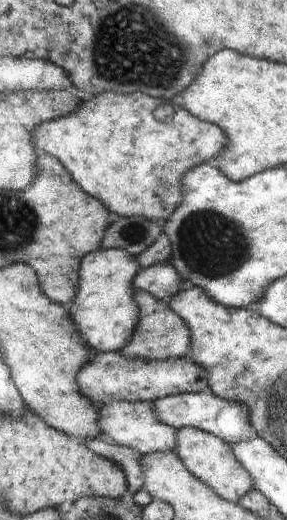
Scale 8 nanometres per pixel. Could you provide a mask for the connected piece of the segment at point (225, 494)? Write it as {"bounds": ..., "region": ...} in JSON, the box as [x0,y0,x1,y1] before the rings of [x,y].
{"bounds":[175,427,254,503],"region":[[[193,427],[178,429],[178,446],[175,452],[185,463],[187,470],[194,474],[201,482],[210,486],[221,498],[237,503],[238,500],[254,488],[254,479],[251,478],[246,467],[235,458],[230,443],[223,439]]]}

